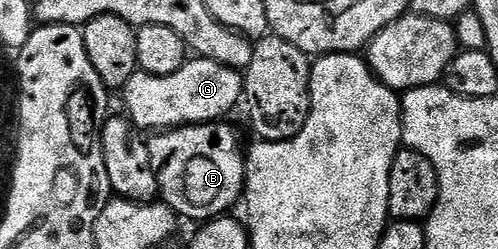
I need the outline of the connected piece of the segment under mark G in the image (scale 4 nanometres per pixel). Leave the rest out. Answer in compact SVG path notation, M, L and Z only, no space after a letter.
M193 57L185 62L184 67L170 76L150 76L138 72L123 87L124 106L127 117L141 132L161 132L173 130L176 127L197 126L200 123L219 123L227 119L232 109L241 105L244 96L244 76L241 71L231 70L229 66L218 64L209 58Z

